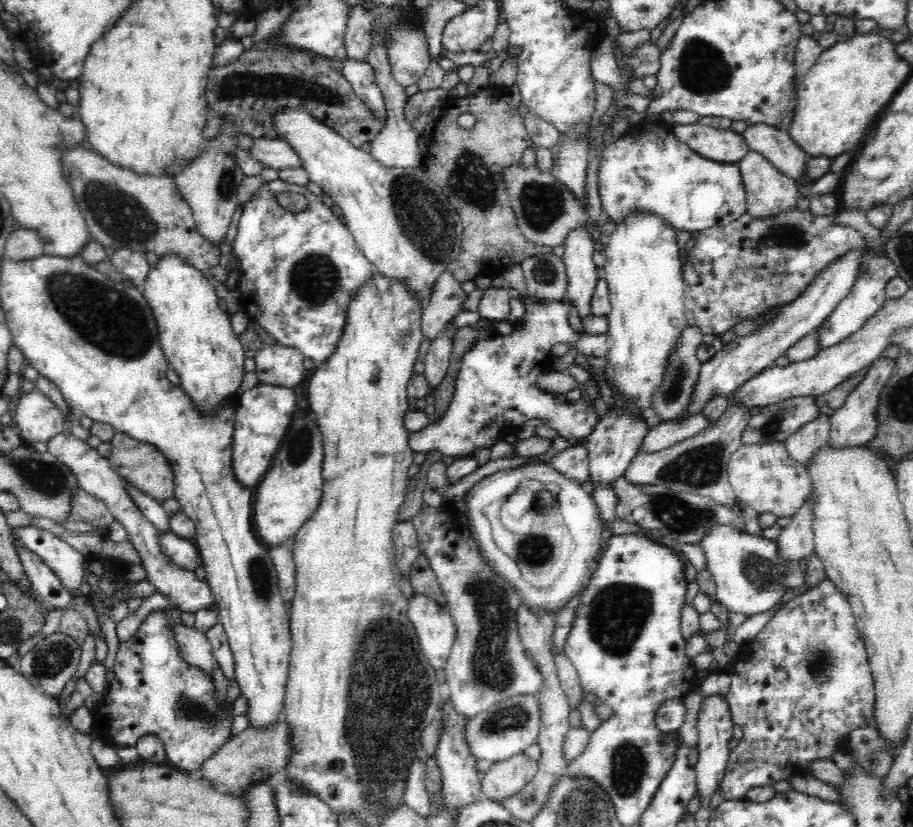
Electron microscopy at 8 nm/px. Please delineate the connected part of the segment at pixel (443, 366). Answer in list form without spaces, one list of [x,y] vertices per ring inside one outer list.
[[[451,322],[449,329],[442,331],[439,338],[430,343],[423,361],[425,366],[423,373],[430,385],[431,392],[445,380],[452,352],[452,336],[457,329]]]

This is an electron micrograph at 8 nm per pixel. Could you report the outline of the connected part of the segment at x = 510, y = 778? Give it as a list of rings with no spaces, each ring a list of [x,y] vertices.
[[[520,753],[508,758],[508,760],[501,760],[500,762],[493,763],[490,769],[482,774],[481,777],[481,792],[483,796],[489,798],[503,805],[503,800],[508,797],[514,796],[523,789],[537,773],[537,764],[530,760],[525,753]]]

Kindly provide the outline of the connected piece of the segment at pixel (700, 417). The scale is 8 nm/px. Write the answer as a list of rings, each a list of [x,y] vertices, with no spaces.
[[[703,412],[691,415],[690,418],[680,417],[678,421],[662,421],[653,430],[647,431],[640,452],[654,453],[665,450],[676,442],[693,437],[708,426],[709,419],[705,417]]]

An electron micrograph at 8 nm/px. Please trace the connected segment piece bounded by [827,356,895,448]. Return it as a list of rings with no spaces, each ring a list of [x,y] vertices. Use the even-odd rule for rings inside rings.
[[[880,356],[868,368],[862,382],[846,397],[845,403],[830,415],[828,443],[830,448],[865,446],[876,434],[878,396],[895,369],[895,359]]]

